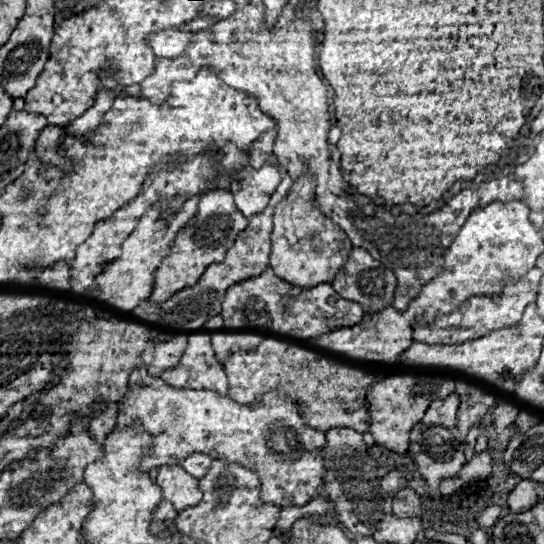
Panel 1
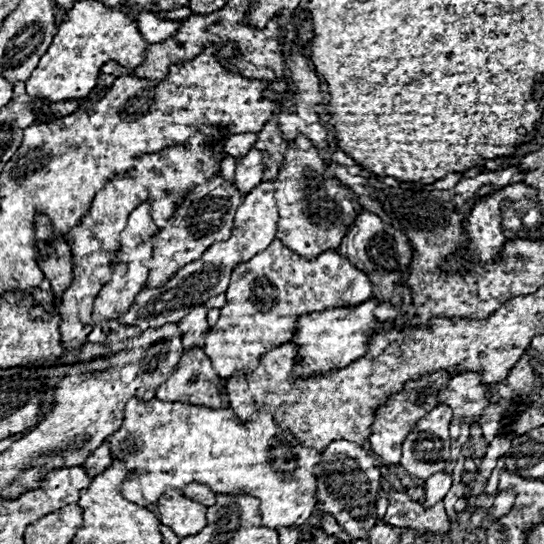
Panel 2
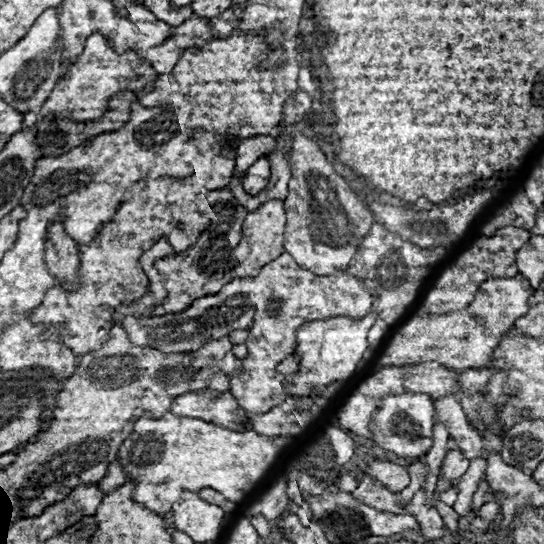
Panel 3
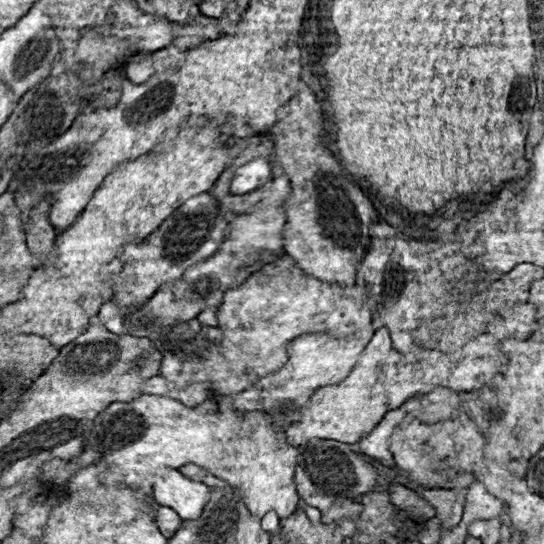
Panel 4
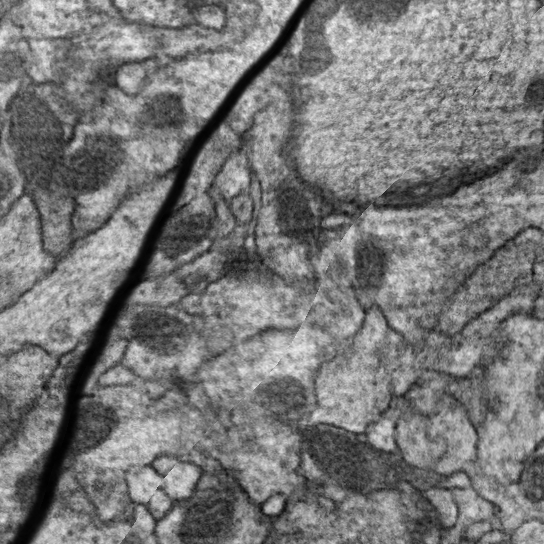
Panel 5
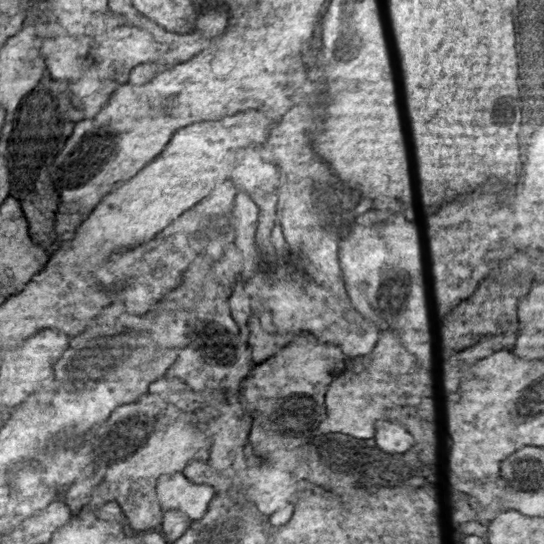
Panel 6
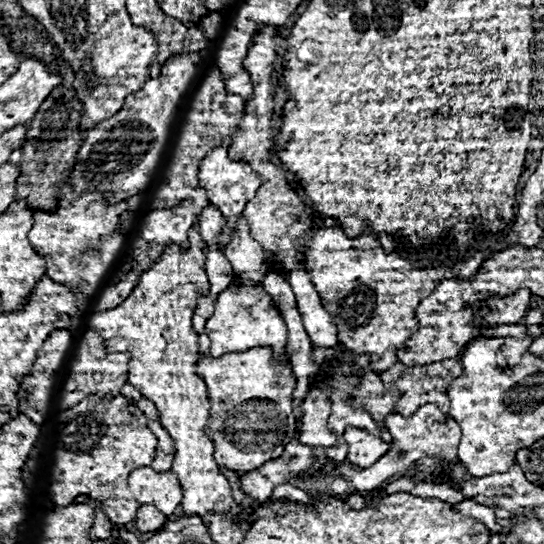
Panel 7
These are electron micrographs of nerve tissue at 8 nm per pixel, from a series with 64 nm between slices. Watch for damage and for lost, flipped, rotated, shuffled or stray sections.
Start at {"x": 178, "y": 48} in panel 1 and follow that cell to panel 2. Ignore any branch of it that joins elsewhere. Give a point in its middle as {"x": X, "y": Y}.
{"x": 156, "y": 31}

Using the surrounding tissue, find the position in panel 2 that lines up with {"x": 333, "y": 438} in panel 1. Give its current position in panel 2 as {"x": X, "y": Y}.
{"x": 333, "y": 453}

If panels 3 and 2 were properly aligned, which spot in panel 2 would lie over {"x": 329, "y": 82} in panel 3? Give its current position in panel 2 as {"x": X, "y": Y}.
{"x": 320, "y": 90}

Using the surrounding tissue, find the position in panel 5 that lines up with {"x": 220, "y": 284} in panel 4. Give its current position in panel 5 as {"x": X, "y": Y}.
{"x": 207, "y": 276}

